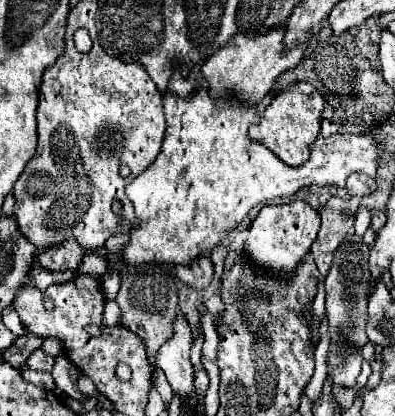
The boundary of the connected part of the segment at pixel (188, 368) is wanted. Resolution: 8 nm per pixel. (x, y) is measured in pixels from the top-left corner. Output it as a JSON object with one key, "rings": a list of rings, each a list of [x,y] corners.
{"rings":[[[178,315],[172,325],[174,335],[154,353],[154,365],[162,367],[166,379],[170,381],[174,393],[190,395],[192,387],[192,363],[190,363],[190,347],[192,347],[192,331],[184,315]]]}

